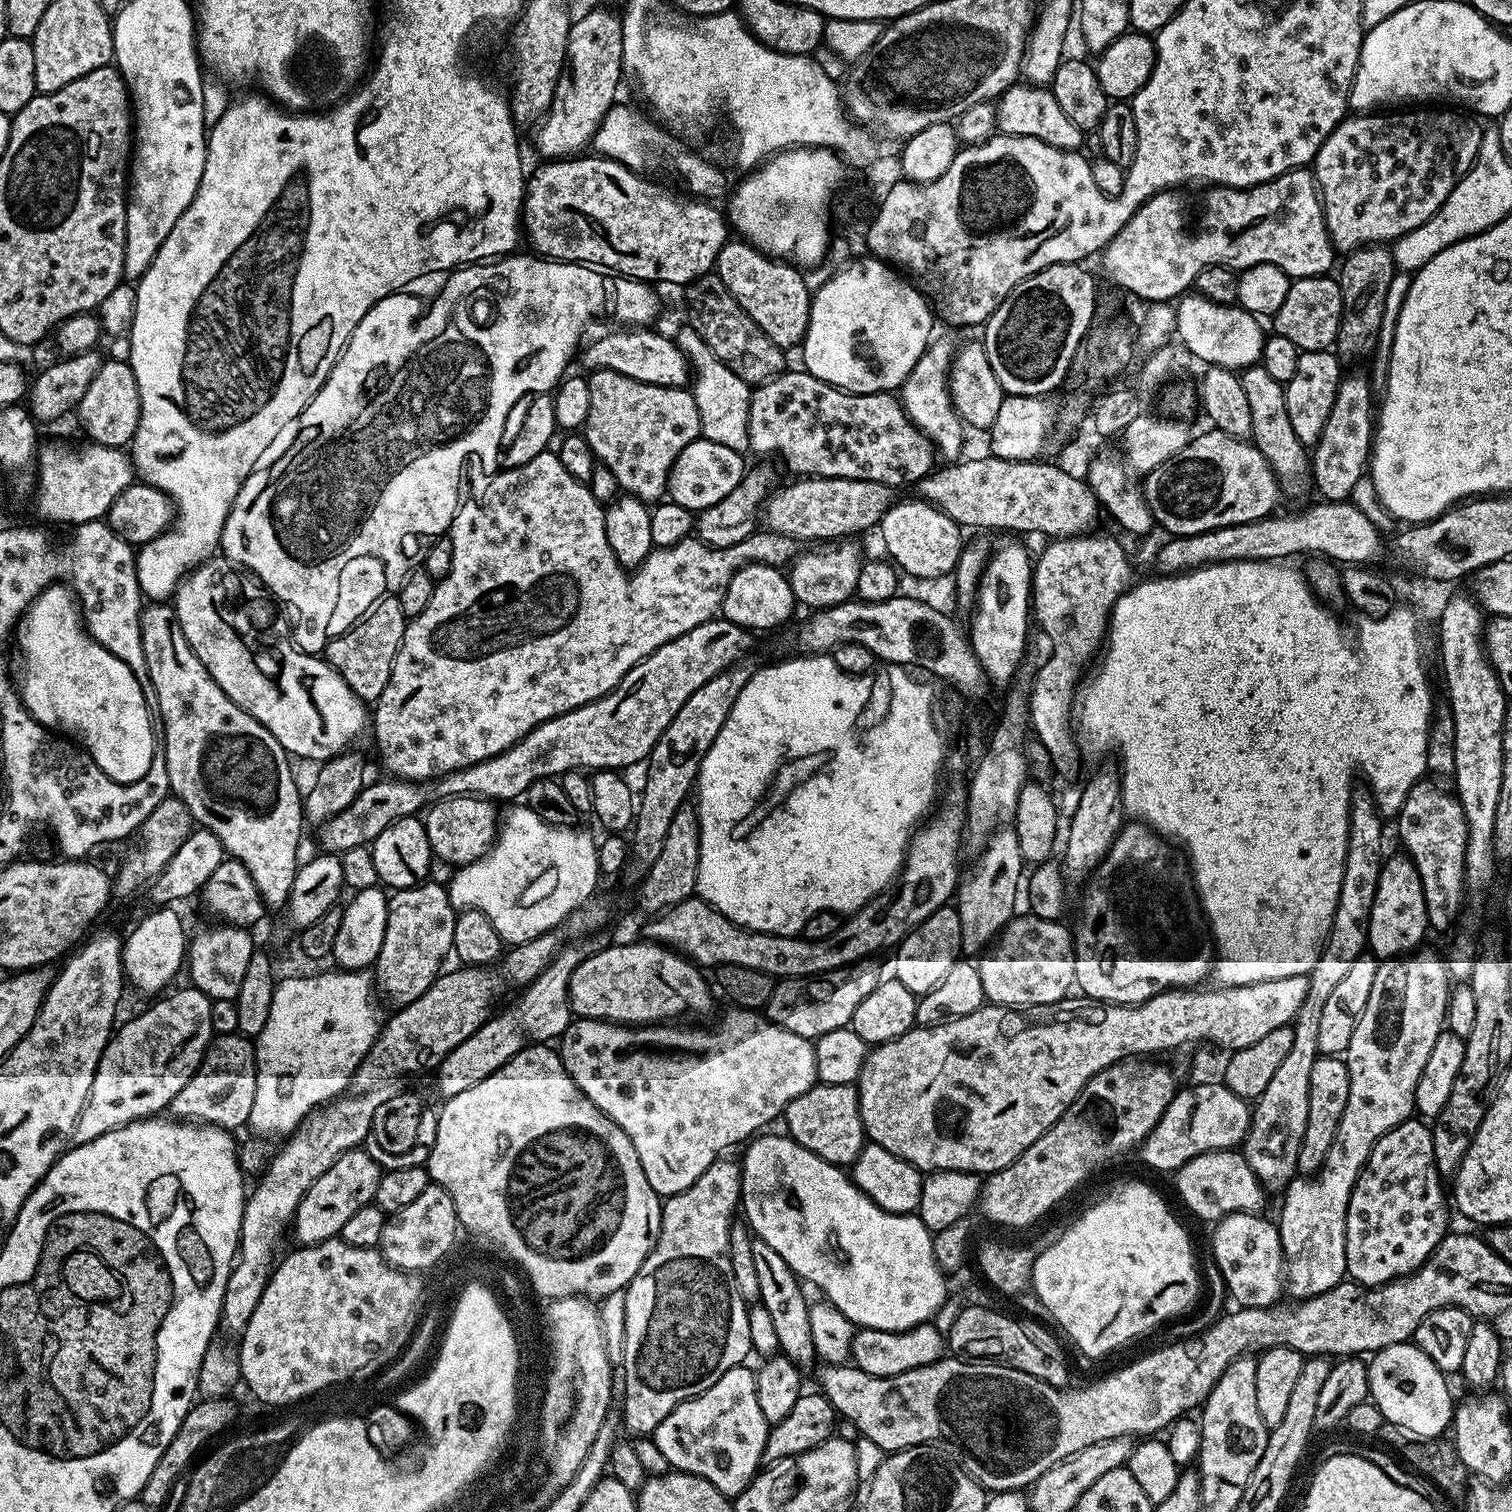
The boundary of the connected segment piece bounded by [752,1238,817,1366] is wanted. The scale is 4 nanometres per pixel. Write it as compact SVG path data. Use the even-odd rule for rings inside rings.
M759 1238L753 1239L752 1253L754 1254L754 1267L758 1273L759 1303L774 1318L774 1331L778 1334L780 1352L787 1356L798 1366L805 1366L811 1360L817 1359L814 1338L810 1330L810 1300L804 1297L801 1281L795 1272L786 1266L786 1262L770 1246L766 1246Z

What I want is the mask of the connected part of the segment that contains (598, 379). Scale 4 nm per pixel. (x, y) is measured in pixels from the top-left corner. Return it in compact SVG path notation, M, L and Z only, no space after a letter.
M597 368L587 377L590 392L589 414L585 418L582 434L593 455L601 465L614 474L619 487L627 495L636 496L645 502L656 502L668 491L668 475L674 466L674 458L690 446L690 442L701 439L698 406L693 393L687 387L667 388L638 382L618 374L614 370Z

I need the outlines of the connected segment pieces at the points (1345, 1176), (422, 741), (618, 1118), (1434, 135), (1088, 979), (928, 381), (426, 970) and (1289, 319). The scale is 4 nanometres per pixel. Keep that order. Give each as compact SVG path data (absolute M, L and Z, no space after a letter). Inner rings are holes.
M1413 950L1403 956L1393 956L1384 958L1379 961L1376 973L1374 974L1374 987L1370 990L1370 998L1366 1002L1366 1010L1362 1010L1360 1021L1356 1024L1354 1034L1350 1038L1350 1046L1346 1053L1346 1063L1350 1070L1350 1098L1346 1098L1346 1110L1342 1110L1342 1122L1338 1122L1338 1134L1334 1138L1334 1142L1330 1146L1330 1154L1326 1154L1326 1162L1322 1162L1322 1166L1315 1174L1297 1175L1282 1193L1284 1205L1280 1208L1280 1220L1278 1219L1278 1227L1280 1229L1280 1241L1282 1242L1282 1250L1284 1251L1284 1262L1286 1265L1286 1292L1293 1297L1293 1301L1299 1302L1308 1300L1311 1296L1322 1294L1326 1290L1330 1290L1334 1286L1342 1283L1348 1276L1348 1267L1346 1266L1346 1214L1348 1213L1348 1203L1350 1202L1350 1194L1354 1190L1354 1186L1360 1177L1360 1171L1366 1166L1366 1162L1370 1158L1370 1154L1374 1150L1374 1146L1381 1140L1390 1129L1398 1126L1403 1120L1409 1119L1413 1115L1416 1106L1416 1087L1422 1078L1422 1066L1426 1066L1426 1062L1430 1058L1430 1050L1434 1050L1434 1042L1438 1042L1441 1032L1445 1031L1446 1025L1444 1015L1448 1009L1448 993L1450 991L1450 973L1448 971L1448 960L1443 955L1440 956L1436 952L1424 952L1425 950Z
M551 450L530 458L530 462L517 468L500 470L500 473L481 490L477 500L465 499L452 519L450 535L454 546L450 570L436 580L436 589L434 594L430 594L430 603L426 610L409 619L400 649L394 658L394 666L390 670L390 682L386 682L386 690L382 690L382 694L374 702L374 728L376 724L380 764L388 771L385 773L389 777L398 780L434 780L437 776L445 776L459 768L474 766L474 762L494 758L494 754L502 754L502 750L514 746L542 722L558 714L578 710L602 698L607 692L614 690L618 682L622 682L624 675L635 664L654 654L654 650L686 634L686 630L694 630L694 626L702 626L702 622L713 619L721 611L726 586L730 586L730 578L734 578L739 568L747 564L788 566L798 555L798 544L795 539L769 530L757 530L742 542L725 548L715 548L699 538L680 540L676 545L666 548L668 564L664 560L649 558L641 562L639 568L627 572L618 562L618 558L614 558L610 542L606 542L602 504L595 500L589 485L574 478L574 474L570 474L570 470L562 466L559 455Z
M729 1007L729 1012L717 1022L713 1028L676 1028L680 1026L633 1026L631 1024L613 1024L610 1020L585 1020L583 1018L573 1019L563 1036L558 1041L558 1051L564 1069L574 1078L576 1085L606 1114L623 1132L634 1142L634 1150L638 1150L638 1162L642 1162L642 1170L646 1170L646 1182L658 1193L661 1198L676 1196L682 1190L689 1188L695 1180L714 1161L725 1155L727 1148L735 1144L743 1145L749 1138L755 1137L757 1133L767 1126L771 1120L779 1121L784 1115L784 1107L798 1094L806 1094L806 1090L813 1088L816 1078L816 1059L814 1058L813 1041L802 1038L798 1034L790 1034L782 1026L778 1026L767 1015L751 1008Z
M1416 106L1413 107L1416 108L1413 112L1388 110L1383 114L1348 114L1340 121L1340 125L1328 135L1326 142L1322 142L1314 161L1314 175L1320 193L1320 203L1324 205L1326 230L1332 240L1332 247L1337 253L1347 254L1353 252L1356 248L1363 248L1366 244L1387 245L1389 242L1396 241L1402 234L1410 234L1410 230L1422 226L1422 222L1426 222L1440 209L1442 202L1446 202L1450 190L1454 190L1458 181L1471 170L1475 156L1478 154L1479 143L1482 142L1481 125L1476 125L1475 122L1477 123L1477 121L1463 111L1452 110L1456 112L1447 112L1444 108L1436 107L1444 106Z
M1139 822L1125 823L1124 827L1116 836L1116 841L1112 843L1112 848L1108 855L1104 857L1103 863L1096 869L1087 885L1088 893L1084 896L1084 913L1080 916L1080 925L1074 928L1074 943L1076 946L1076 982L1075 987L1087 999L1098 1000L1104 1004L1130 1004L1138 1005L1146 1002L1150 997L1156 996L1159 992L1169 990L1188 990L1193 986L1200 986L1204 979L1209 979L1214 968L1214 948L1205 932L1206 921L1202 915L1199 899L1194 891L1194 885L1186 871L1186 864L1172 853L1173 845L1159 832L1153 832L1146 824Z
M944 336L941 340L933 339L922 354L922 358L914 362L914 370L910 370L906 382L898 389L898 399L904 408L904 413L910 417L912 425L931 442L939 459L941 456L941 461L944 462L955 462L961 459L960 451L964 448L964 432L966 433L966 425L956 412L948 389L948 373L952 370L952 360L957 351L957 341L952 341L950 337Z
M421 882L412 888L397 888L388 898L388 917L386 918L386 938L382 938L382 950L374 965L374 984L384 991L392 1006L403 1006L420 998L441 974L445 967L444 959L452 952L454 926L457 909L452 906L447 887L441 884Z
M1331 275L1301 276L1292 280L1290 290L1282 306L1278 306L1275 316L1271 317L1275 335L1290 338L1301 352L1322 352L1331 349L1336 343L1336 335L1342 322L1342 290L1339 279Z

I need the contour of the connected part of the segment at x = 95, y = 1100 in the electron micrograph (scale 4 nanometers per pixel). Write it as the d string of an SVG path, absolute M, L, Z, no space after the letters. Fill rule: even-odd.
M185 986L184 989L158 1001L157 1004L150 1005L133 1020L126 1021L124 1025L121 1023L113 1031L112 1039L109 1040L98 1062L94 1082L90 1082L90 1094L82 1106L82 1114L78 1114L78 1122L72 1131L71 1143L85 1144L135 1120L152 1118L163 1113L174 1098L174 1094L178 1094L182 1086L186 1086L188 1079L195 1074L200 1059L204 1057L204 1051L212 1043L214 1035L212 1008L214 1004L208 996L197 988Z

